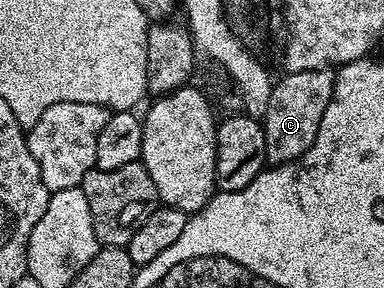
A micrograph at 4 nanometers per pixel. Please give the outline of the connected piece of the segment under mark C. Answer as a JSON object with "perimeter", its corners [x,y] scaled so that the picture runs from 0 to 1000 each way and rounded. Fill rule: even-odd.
{"perimeter":[[[797,243],[794,250],[740,253],[737,274],[706,306],[698,375],[680,420],[690,458],[690,542],[706,576],[740,576],[768,563],[826,486],[826,444],[836,444],[836,403],[857,375],[867,333],[872,243]]]}

